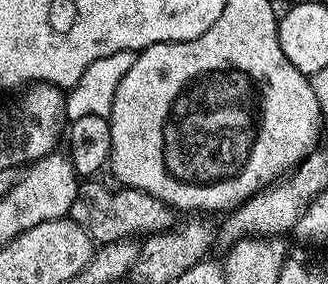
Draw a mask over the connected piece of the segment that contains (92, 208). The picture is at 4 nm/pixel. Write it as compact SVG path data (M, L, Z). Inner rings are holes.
M83 181L73 201L69 218L96 244L112 243L118 239L146 237L157 231L166 231L172 226L172 208L144 191L134 191L132 187L123 187L119 191L107 191L99 181Z

